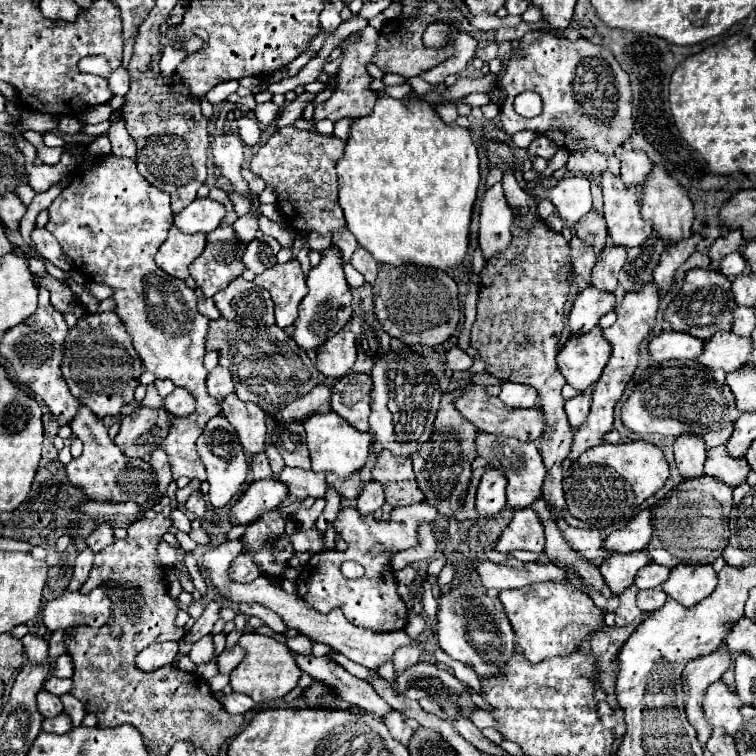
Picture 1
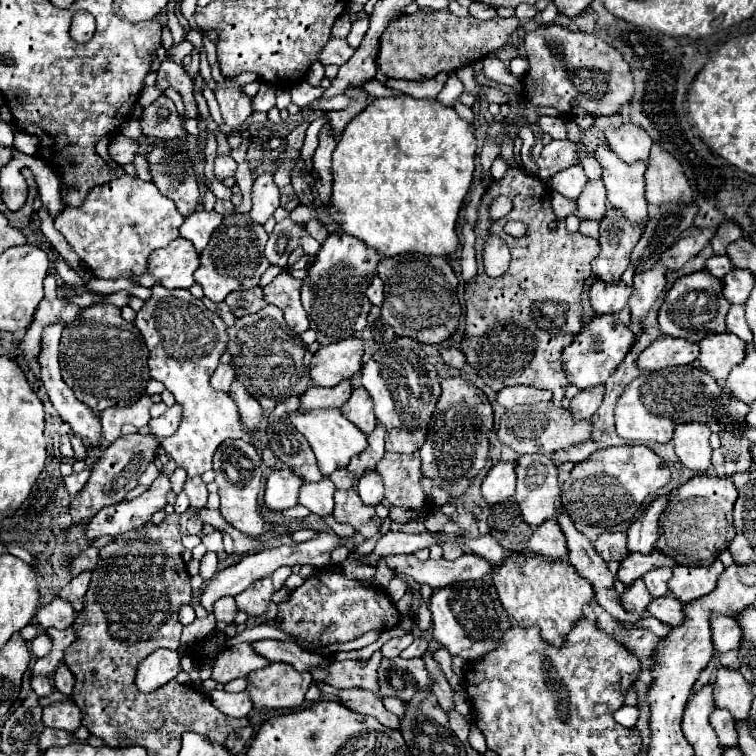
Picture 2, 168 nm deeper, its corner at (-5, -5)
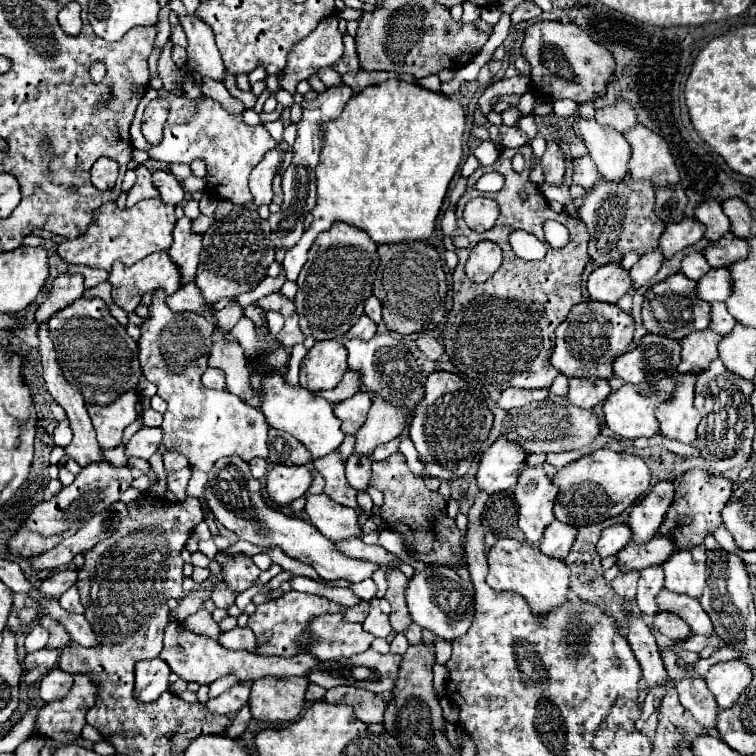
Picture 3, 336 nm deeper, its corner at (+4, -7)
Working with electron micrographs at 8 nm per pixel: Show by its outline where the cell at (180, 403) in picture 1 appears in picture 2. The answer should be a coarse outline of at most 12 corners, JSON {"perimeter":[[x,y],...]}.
{"perimeter":[[171,405],[161,417],[149,421],[149,431],[169,437],[177,431],[183,407]]}

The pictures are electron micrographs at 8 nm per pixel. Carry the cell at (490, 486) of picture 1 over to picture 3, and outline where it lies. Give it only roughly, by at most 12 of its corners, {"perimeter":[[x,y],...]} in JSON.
{"perimeter":[[500,435],[480,457],[478,487],[516,485],[526,451]]}

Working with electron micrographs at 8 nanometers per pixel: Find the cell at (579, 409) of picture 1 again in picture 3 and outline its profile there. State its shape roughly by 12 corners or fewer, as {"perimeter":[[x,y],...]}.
{"perimeter":[[570,379],[568,401],[594,409],[612,393],[606,379]]}

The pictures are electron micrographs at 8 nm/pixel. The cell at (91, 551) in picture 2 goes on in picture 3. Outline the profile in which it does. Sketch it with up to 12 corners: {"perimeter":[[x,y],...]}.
{"perimeter":[[58,571],[40,583],[42,595],[60,599],[76,583],[76,571]]}

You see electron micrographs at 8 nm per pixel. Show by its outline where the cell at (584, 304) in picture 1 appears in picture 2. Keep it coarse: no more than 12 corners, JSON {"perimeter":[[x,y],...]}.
{"perimeter":[[595,281],[589,291],[595,317],[617,315],[631,287]]}

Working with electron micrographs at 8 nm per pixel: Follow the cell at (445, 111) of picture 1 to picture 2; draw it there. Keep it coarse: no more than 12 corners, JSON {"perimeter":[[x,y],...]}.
{"perimeter":[[452,72],[437,100],[453,106],[459,100],[464,87]]}

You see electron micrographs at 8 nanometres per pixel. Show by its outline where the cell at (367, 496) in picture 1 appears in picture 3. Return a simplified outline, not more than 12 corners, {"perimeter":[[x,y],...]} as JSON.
{"perimeter":[[370,455],[346,459],[348,483],[364,491],[370,481]]}

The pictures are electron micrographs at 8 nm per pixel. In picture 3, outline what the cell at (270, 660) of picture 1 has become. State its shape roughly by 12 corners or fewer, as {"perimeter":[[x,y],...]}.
{"perimeter":[[262,677],[252,717],[292,723],[306,705],[306,677]]}

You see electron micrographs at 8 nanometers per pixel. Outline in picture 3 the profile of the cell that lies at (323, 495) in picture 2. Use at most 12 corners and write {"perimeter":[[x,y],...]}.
{"perimeter":[[306,497],[312,525],[334,543],[362,535],[356,511]]}

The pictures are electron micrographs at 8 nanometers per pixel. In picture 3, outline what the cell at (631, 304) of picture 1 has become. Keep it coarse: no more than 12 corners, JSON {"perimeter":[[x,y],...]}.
{"perimeter":[[648,251],[630,269],[634,287],[646,285],[658,273],[664,255]]}

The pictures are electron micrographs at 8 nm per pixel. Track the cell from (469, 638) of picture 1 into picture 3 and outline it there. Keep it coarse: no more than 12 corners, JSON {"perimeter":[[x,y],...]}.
{"perimeter":[[438,565],[406,585],[410,617],[442,639],[468,631],[470,577]]}

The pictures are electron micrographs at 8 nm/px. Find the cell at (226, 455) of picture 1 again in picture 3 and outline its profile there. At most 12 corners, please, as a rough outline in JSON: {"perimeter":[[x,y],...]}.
{"perimeter":[[240,457],[208,473],[206,501],[238,539],[278,547],[326,581],[380,567],[342,555],[314,525],[268,507]]}

